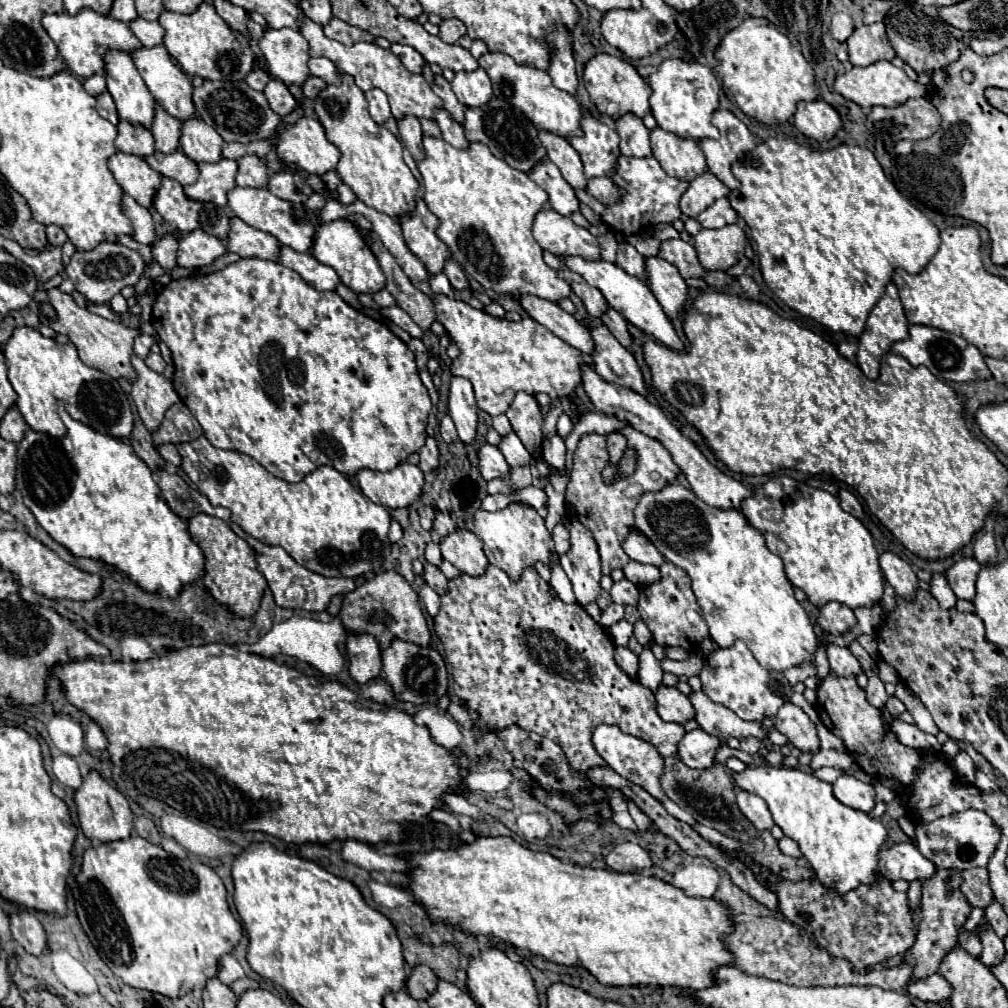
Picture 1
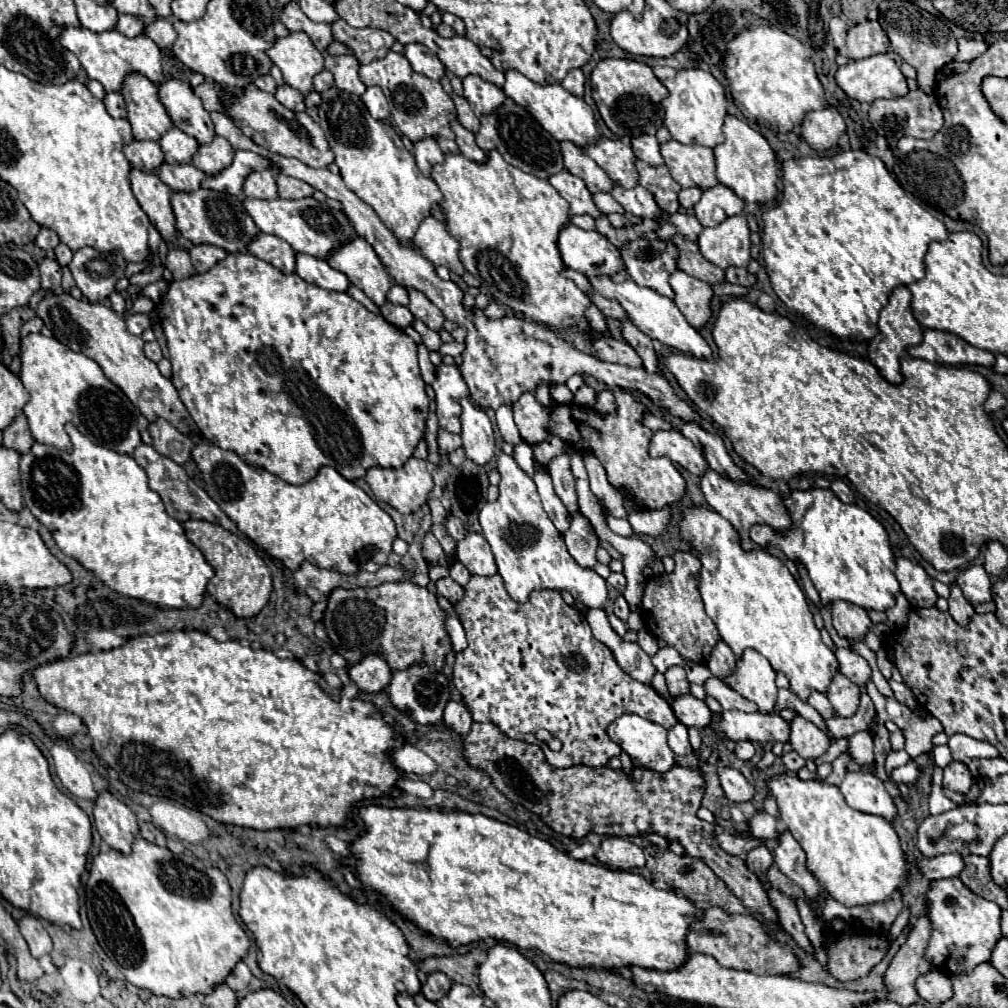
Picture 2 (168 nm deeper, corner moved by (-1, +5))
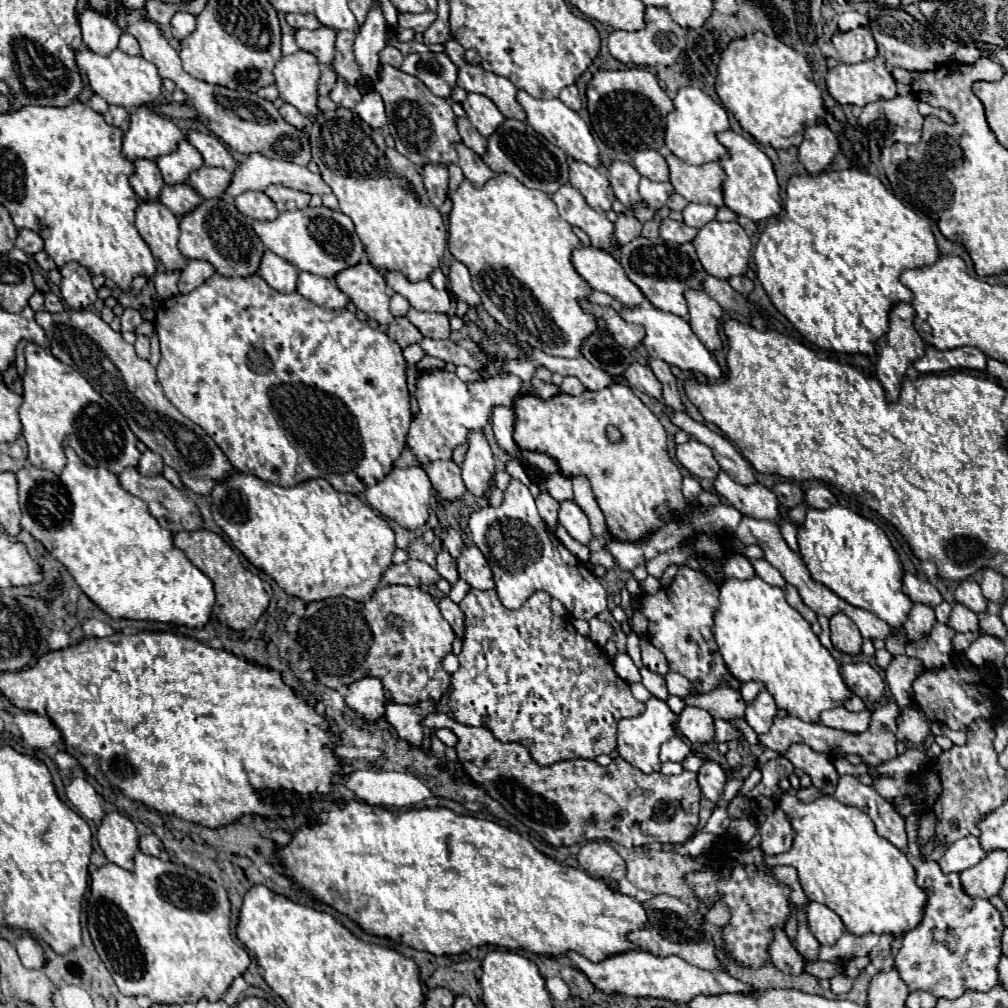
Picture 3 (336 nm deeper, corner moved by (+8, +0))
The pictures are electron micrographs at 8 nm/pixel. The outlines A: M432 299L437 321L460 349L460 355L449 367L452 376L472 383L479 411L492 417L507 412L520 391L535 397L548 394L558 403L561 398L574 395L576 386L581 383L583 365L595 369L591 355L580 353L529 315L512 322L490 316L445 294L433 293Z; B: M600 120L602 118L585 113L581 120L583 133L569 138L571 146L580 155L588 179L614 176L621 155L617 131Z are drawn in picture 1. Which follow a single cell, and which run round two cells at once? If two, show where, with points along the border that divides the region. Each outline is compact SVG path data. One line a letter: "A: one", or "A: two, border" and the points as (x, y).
A: one
B: one

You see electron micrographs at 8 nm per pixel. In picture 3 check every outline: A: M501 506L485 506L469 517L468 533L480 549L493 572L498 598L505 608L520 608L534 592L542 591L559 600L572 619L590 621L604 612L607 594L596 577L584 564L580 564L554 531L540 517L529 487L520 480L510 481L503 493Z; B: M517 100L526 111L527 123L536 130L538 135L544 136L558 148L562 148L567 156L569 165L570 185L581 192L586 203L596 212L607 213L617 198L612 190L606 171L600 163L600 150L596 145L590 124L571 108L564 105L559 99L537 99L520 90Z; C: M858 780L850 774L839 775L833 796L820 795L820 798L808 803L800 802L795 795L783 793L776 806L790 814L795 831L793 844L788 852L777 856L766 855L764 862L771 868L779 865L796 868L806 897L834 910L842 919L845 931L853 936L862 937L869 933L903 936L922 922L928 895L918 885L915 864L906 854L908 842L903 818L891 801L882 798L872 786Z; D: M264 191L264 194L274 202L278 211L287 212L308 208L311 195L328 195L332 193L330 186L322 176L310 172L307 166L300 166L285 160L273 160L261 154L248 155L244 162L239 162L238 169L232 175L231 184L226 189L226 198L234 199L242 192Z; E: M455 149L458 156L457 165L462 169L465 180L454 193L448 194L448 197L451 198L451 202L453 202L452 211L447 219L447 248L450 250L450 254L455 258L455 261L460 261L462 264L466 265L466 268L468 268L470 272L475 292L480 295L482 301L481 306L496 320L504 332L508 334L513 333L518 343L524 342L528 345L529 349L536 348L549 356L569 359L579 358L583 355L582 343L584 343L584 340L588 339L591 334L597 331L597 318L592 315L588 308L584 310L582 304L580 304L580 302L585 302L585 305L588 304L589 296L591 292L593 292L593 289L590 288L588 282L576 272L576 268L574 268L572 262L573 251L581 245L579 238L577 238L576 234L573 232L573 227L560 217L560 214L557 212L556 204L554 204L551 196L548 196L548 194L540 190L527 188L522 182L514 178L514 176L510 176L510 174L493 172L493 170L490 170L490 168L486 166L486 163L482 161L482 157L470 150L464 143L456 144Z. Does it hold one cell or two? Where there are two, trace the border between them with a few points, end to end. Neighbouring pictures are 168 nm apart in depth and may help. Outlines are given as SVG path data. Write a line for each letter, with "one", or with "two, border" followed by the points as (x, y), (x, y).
A: one
B: two, border (567, 157), (569, 156), (601, 170)
C: two, border (833, 797), (847, 805), (861, 809), (874, 824), (875, 831), (905, 853)
D: two, border (262, 190), (273, 183), (305, 191), (310, 195)
E: two, border (496, 175), (480, 187), (476, 187), (467, 179), (465, 180)

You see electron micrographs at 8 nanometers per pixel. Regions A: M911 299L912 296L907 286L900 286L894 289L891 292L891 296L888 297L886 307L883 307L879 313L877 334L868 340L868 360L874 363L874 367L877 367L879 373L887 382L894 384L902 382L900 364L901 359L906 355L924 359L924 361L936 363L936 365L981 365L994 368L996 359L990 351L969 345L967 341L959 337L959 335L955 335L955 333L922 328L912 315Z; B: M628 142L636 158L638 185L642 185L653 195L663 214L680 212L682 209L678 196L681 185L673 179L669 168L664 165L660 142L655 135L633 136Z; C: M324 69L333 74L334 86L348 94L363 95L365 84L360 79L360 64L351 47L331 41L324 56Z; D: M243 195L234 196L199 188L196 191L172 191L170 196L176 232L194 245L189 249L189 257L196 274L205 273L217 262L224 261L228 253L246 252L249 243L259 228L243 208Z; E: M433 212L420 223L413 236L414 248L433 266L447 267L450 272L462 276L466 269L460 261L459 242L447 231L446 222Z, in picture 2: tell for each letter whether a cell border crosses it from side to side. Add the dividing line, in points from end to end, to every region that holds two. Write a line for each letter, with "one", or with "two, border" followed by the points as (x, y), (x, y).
A: two, border (924, 329), (920, 340), (905, 350), (907, 354)
B: two, border (636, 159), (640, 158), (654, 165), (663, 164)
C: two, border (325, 54), (339, 54), (352, 54)
D: two, border (194, 244), (214, 243), (217, 246), (223, 247), (228, 252)
E: one

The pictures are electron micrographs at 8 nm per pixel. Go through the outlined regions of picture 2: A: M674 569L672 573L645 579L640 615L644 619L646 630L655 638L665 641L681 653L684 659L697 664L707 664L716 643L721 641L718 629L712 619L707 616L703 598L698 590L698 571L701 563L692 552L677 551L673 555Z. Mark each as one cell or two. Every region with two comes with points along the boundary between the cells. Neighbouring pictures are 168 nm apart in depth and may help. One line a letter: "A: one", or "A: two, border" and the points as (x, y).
A: one

